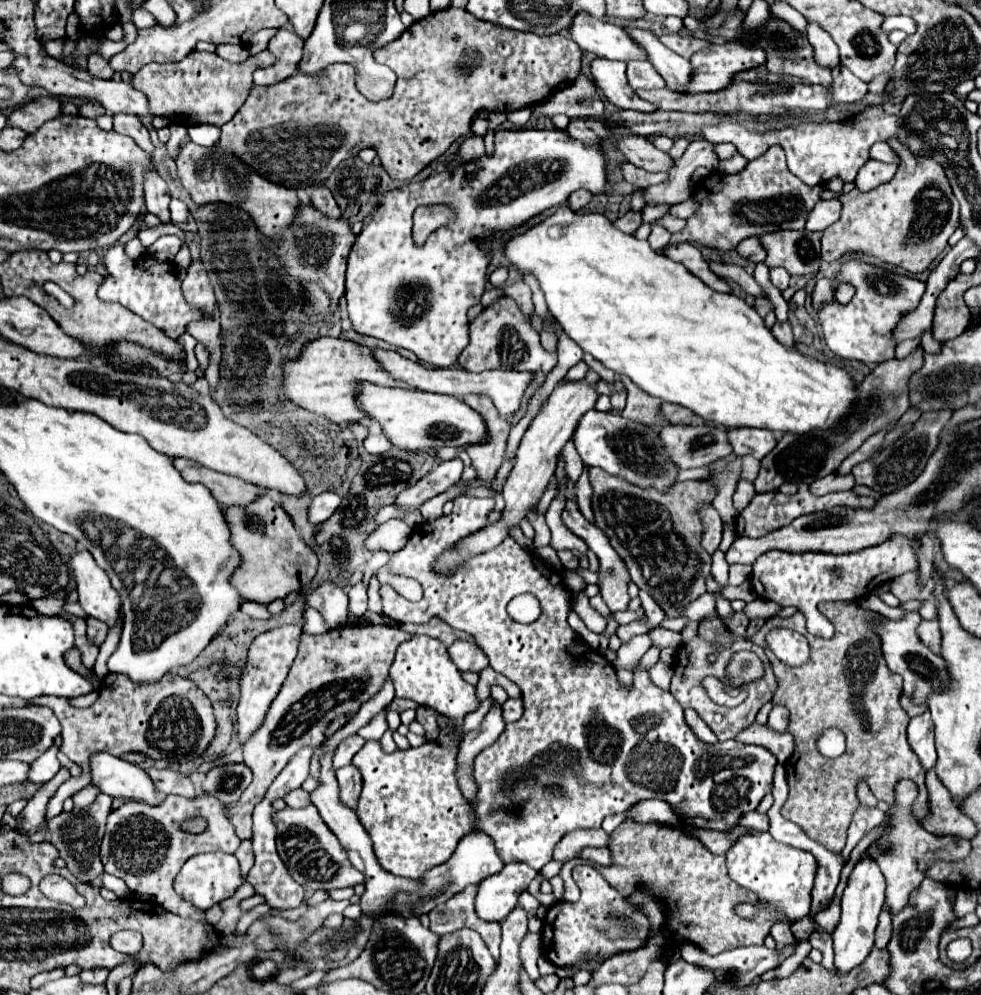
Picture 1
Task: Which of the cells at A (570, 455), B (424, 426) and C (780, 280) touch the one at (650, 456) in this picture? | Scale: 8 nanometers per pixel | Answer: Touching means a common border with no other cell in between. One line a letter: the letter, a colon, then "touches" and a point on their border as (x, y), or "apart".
A: touches (577, 452)
B: apart
C: apart

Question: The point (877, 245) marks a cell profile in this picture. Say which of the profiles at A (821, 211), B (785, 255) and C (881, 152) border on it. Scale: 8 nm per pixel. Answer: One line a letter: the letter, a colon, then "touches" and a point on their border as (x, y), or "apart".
A: touches (838, 218)
B: touches (821, 248)
C: touches (893, 150)

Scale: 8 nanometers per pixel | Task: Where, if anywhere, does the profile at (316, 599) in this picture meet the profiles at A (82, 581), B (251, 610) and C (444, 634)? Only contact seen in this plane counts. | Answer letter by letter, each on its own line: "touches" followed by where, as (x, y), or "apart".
A: apart
B: apart
C: apart

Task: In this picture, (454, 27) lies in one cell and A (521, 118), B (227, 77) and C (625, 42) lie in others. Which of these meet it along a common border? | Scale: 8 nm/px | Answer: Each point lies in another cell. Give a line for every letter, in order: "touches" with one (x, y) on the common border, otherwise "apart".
A: touches (519, 109)
B: touches (239, 109)
C: touches (574, 40)

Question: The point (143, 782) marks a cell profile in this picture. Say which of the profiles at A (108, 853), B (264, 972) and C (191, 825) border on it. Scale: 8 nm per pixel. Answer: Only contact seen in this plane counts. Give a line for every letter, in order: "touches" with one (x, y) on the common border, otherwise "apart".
A: touches (145, 803)
B: apart
C: apart

